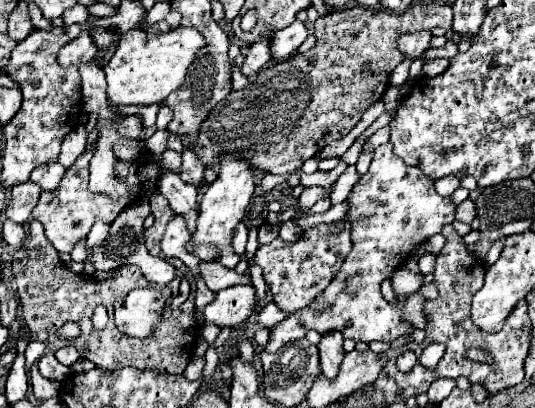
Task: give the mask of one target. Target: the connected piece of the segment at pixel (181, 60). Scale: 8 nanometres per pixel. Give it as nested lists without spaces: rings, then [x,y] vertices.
[[[140,28],[128,30],[122,34],[118,48],[110,62],[104,66],[108,80],[108,102],[114,106],[126,104],[160,104],[166,96],[180,88],[184,82],[186,70],[198,54],[198,48],[204,46],[204,36],[194,28],[176,28],[166,34],[152,34]]]

